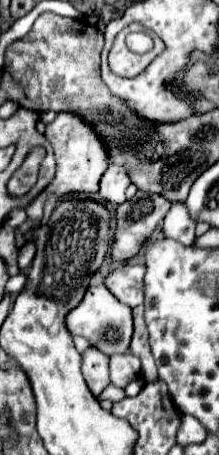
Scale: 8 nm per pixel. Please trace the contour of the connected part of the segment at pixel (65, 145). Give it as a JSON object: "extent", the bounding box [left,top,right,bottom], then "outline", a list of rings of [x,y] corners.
{"extent":[26,114,110,222],"outline":[[[58,114],[54,122],[46,126],[44,138],[52,144],[54,156],[56,156],[56,176],[52,184],[26,208],[26,214],[32,222],[40,222],[44,216],[44,204],[46,200],[54,194],[56,198],[64,198],[68,194],[96,194],[98,192],[98,182],[106,168],[110,166],[110,158],[106,148],[102,146],[100,136],[92,130],[90,124],[82,122],[74,114]]]}

